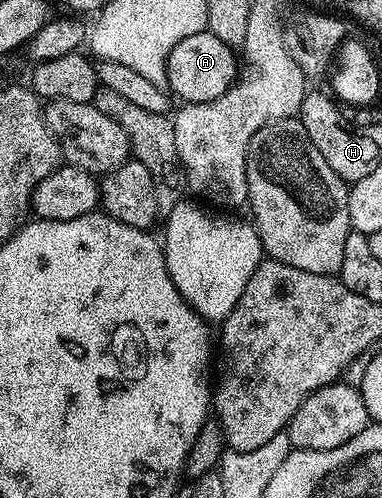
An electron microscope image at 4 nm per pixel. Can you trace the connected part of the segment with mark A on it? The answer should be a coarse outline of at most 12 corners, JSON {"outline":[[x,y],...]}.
{"outline":[[207,29],[167,57],[182,104],[215,101],[238,78],[238,52]]}

